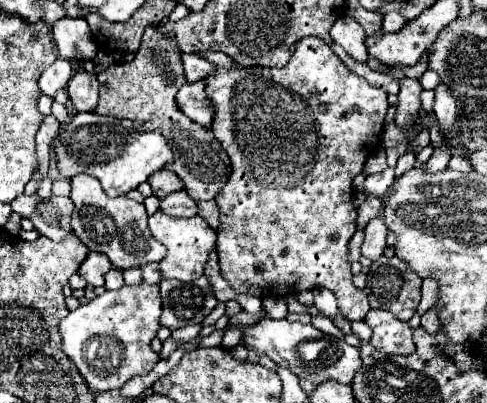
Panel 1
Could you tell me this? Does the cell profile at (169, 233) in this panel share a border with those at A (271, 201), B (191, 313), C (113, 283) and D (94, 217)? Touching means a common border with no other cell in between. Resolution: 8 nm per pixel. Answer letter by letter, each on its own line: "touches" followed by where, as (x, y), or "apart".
A: touches (216, 239)
B: touches (181, 280)
C: apart
D: touches (157, 239)

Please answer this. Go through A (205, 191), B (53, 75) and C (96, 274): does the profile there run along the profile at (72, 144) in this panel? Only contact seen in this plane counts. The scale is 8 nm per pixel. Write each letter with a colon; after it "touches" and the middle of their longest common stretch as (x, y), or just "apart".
A: touches (142, 131)
B: apart
C: apart

